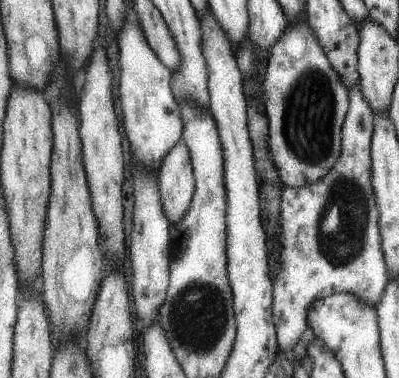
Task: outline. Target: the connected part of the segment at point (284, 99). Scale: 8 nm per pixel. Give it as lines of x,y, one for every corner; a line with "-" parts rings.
305,18
288,23
268,50
260,88
262,108
267,119
266,147
281,184
298,189
318,181
331,170
340,153
340,128
348,109
348,90
331,68

